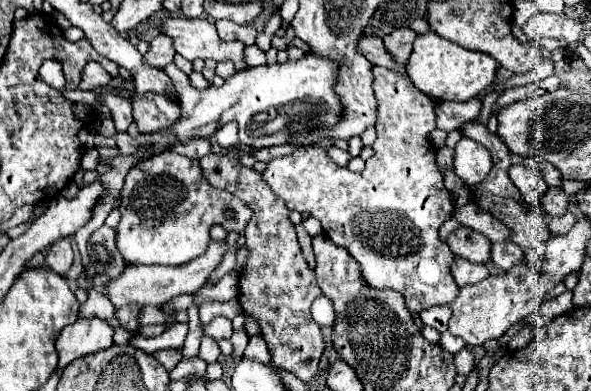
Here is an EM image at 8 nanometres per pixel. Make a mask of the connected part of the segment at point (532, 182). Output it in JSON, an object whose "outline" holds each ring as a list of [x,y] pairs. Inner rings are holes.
{"outline":[[[512,165],[510,167],[510,179],[516,185],[516,189],[520,191],[522,199],[530,205],[540,205],[542,195],[546,193],[548,185],[542,179],[542,175],[538,175],[536,171],[524,167],[524,165]]]}

